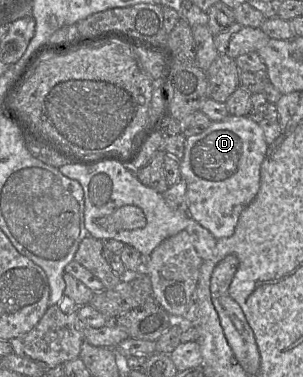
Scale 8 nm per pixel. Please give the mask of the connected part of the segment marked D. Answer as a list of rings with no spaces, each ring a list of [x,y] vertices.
[[[228,115],[224,120],[212,122],[202,133],[186,138],[184,156],[180,161],[181,179],[187,185],[187,212],[216,239],[234,234],[243,210],[254,200],[260,189],[260,169],[268,144],[259,124],[247,116]]]

